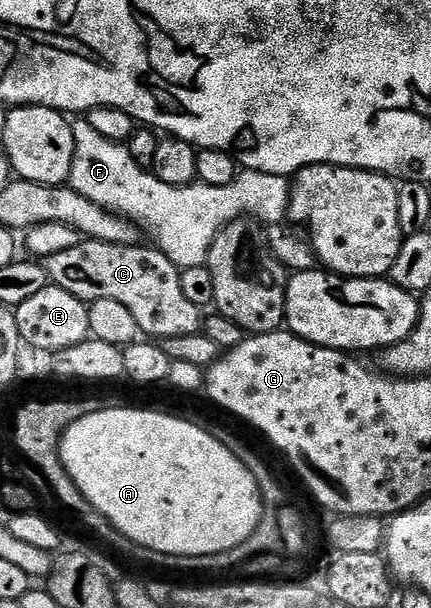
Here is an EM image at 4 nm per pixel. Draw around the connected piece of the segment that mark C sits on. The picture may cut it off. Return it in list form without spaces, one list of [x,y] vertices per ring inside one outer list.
[[[83,239],[72,250],[60,250],[60,254],[45,257],[44,267],[49,283],[76,294],[76,298],[93,302],[109,298],[111,302],[121,302],[136,318],[136,326],[143,337],[161,342],[168,338],[184,338],[185,335],[203,331],[203,309],[192,306],[192,301],[185,296],[181,271],[173,259],[170,260],[158,248],[142,248],[139,243],[132,246],[116,246],[103,240]]]

